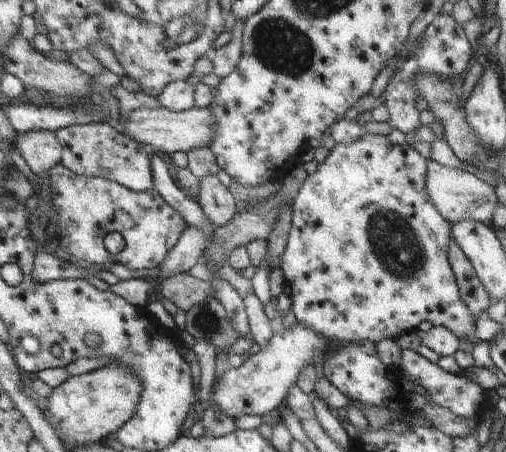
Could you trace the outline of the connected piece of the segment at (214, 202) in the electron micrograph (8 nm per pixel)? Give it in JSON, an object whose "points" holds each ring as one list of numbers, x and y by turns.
{"points":[[207,175,200,178,201,190,199,203,205,214,216,227,230,224,236,217,236,200,229,187,225,187,217,175]]}

